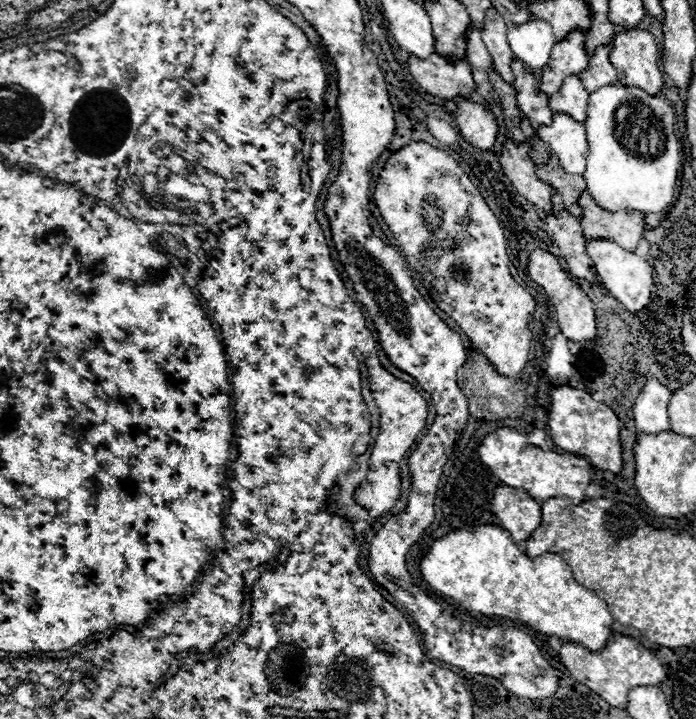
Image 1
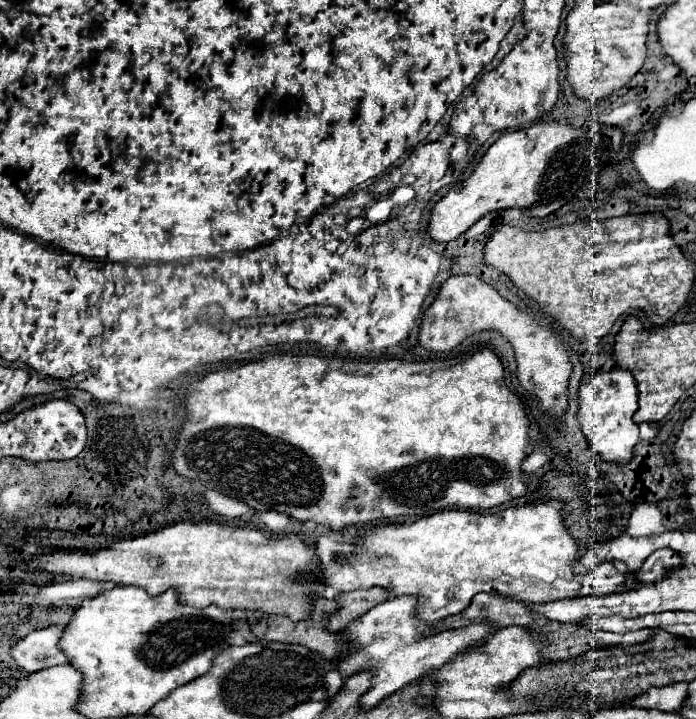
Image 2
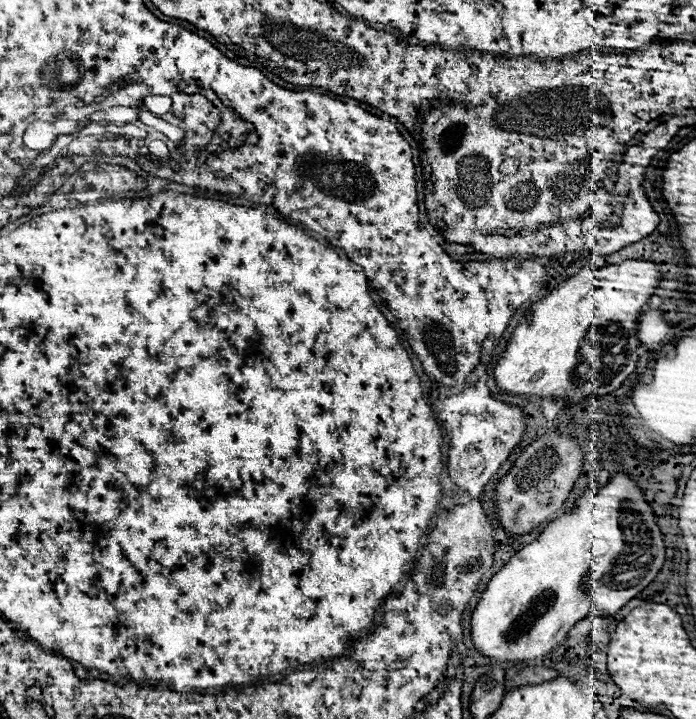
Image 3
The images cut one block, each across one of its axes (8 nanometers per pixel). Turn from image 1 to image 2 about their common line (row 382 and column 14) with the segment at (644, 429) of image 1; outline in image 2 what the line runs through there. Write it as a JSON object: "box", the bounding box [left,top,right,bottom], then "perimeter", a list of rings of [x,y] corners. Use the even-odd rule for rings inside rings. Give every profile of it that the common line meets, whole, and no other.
{"box":[10,626,70,672],"perimeter":[[[48,626],[42,630],[34,630],[26,638],[22,638],[14,646],[14,650],[10,650],[10,656],[26,672],[38,672],[56,664],[68,664],[70,660],[58,648],[62,632],[64,626]]]}

